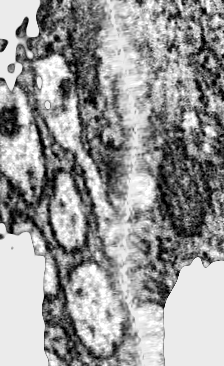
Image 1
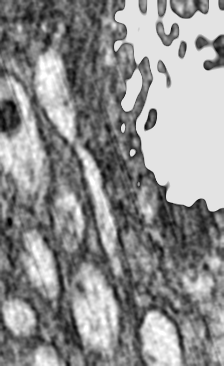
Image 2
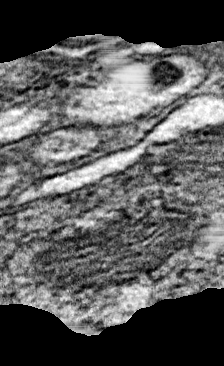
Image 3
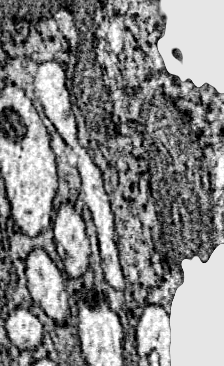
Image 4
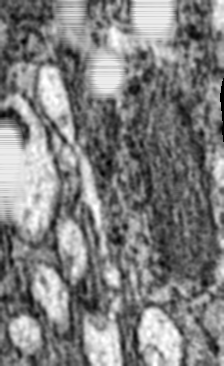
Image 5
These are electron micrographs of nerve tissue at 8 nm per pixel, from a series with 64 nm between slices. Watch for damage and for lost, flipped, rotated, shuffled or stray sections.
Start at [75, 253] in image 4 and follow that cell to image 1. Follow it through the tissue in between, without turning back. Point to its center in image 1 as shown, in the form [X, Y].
[68, 215]

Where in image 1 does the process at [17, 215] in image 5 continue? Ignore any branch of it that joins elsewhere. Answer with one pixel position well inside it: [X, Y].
[19, 143]

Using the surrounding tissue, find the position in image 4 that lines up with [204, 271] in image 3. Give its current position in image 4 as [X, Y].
[209, 101]

